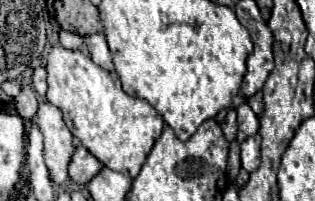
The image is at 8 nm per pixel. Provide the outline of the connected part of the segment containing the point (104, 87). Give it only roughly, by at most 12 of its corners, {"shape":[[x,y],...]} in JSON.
{"shape":[[54,45],[48,101],[108,169],[136,177],[164,129],[114,71]]}

